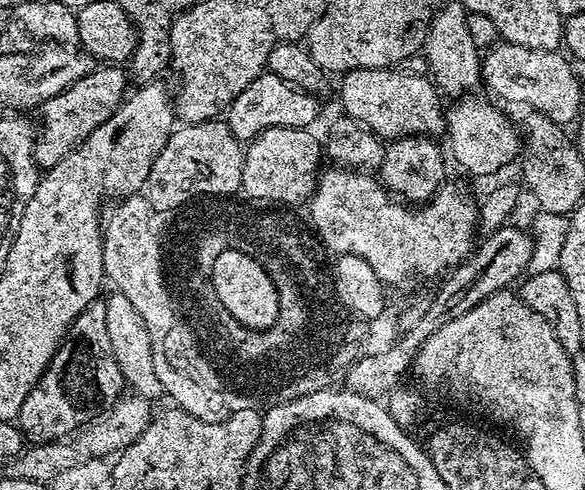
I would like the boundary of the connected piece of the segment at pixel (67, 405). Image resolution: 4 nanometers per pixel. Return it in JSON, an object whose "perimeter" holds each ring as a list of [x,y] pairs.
{"perimeter":[[[97,302],[86,306],[86,310],[78,314],[42,378],[32,387],[30,394],[26,394],[18,427],[29,441],[62,440],[71,436],[77,428],[120,399],[125,391],[124,375],[106,330],[106,308],[104,302]]]}

